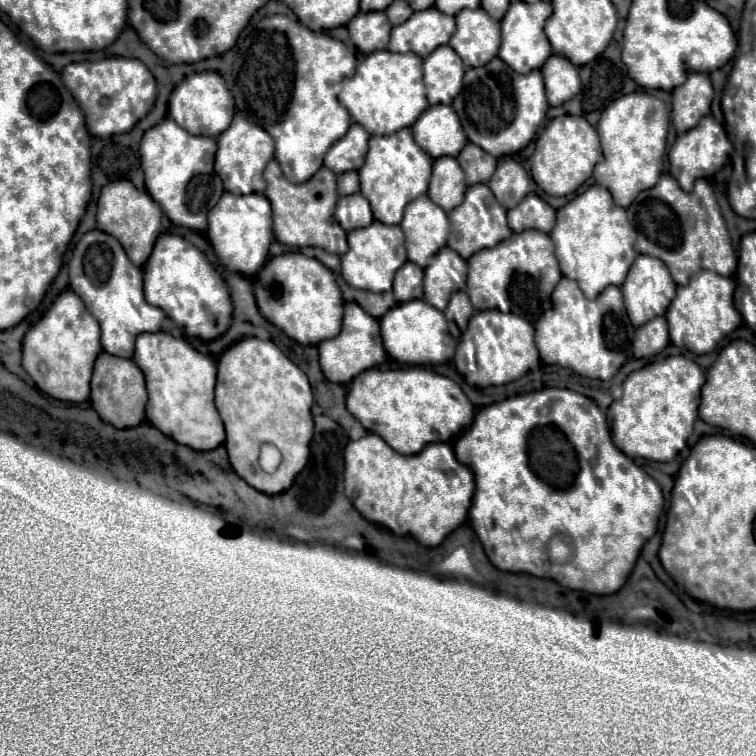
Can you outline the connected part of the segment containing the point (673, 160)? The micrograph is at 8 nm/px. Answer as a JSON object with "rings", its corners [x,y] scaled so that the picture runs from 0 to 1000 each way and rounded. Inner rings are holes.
{"rings":[[[933,153],[917,172],[909,172],[906,177],[896,180],[890,196],[885,198],[885,228],[898,241],[898,246],[906,254],[911,254],[917,251],[917,241],[922,235],[938,235],[948,230],[962,214],[962,206],[967,198],[970,193],[959,177],[959,169],[943,153]]]}

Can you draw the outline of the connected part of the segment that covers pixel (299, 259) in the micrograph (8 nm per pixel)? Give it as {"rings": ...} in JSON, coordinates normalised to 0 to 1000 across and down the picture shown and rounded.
{"rings":[[[398,333],[361,339],[340,362],[335,389],[343,413],[358,429],[372,434],[382,447],[401,458],[422,455],[430,447],[440,447],[440,442],[451,437],[451,384],[443,373],[440,360],[433,352],[427,352],[419,341],[409,341]]]}

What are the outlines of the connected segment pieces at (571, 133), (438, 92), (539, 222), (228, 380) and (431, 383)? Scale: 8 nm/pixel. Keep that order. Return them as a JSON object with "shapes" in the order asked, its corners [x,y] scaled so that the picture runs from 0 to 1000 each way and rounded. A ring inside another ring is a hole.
{"shapes":[[[[739,153],[731,156],[718,177],[710,183],[708,204],[700,209],[702,233],[716,251],[729,259],[750,259],[761,254],[784,228],[784,220],[795,212],[795,193],[787,169],[771,153]]],[[[581,61],[560,79],[560,108],[565,114],[567,138],[597,138],[612,114],[612,82],[594,66]]],[[[697,257],[679,278],[671,278],[671,296],[679,307],[708,302],[729,307],[734,296],[734,278],[708,257]]],[[[321,447],[290,474],[284,537],[300,569],[298,593],[308,622],[337,648],[369,653],[380,648],[388,632],[403,619],[409,585],[414,579],[411,534],[414,519],[406,497],[361,452]],[[348,587],[361,587],[374,595],[374,611],[361,627],[351,627],[343,616],[343,593]]],[[[562,487],[530,489],[483,489],[475,495],[459,521],[459,542],[483,569],[504,577],[528,601],[552,601],[562,587],[597,585],[626,558],[628,540],[612,516],[589,497]]]]}

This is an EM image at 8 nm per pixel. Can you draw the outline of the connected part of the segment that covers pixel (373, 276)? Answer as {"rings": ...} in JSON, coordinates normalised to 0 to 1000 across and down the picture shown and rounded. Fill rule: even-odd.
{"rings":[[[493,294],[491,299],[464,304],[459,310],[462,331],[451,339],[451,362],[454,370],[475,384],[488,386],[512,386],[520,378],[520,368],[525,354],[530,354],[538,347],[536,336],[536,315],[528,299],[512,299],[504,294]]]}

